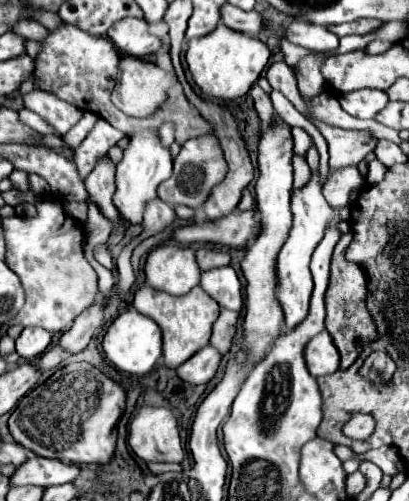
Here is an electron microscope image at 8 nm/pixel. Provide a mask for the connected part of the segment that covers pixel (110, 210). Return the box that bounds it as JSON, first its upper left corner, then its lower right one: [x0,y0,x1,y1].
[85,157,127,229]

